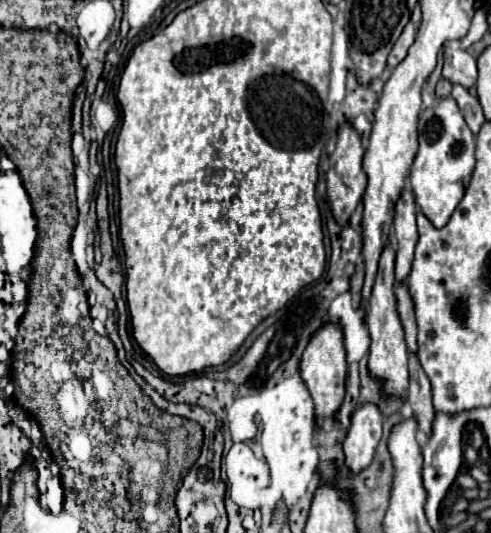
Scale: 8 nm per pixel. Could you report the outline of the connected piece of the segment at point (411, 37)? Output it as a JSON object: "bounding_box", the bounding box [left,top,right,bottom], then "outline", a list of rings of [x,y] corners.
{"bounding_box":[387,21,415,69],"outline":[[[409,21],[409,23],[405,25],[401,37],[397,39],[395,47],[393,47],[391,53],[389,53],[389,59],[387,59],[387,67],[389,67],[389,69],[393,69],[395,65],[399,65],[399,63],[405,59],[405,55],[407,55],[409,47],[413,45],[413,41],[415,41],[415,27],[413,27],[413,23]]]}

